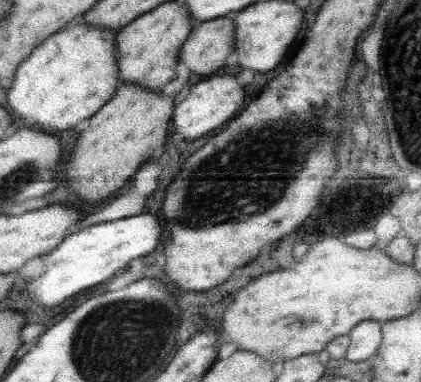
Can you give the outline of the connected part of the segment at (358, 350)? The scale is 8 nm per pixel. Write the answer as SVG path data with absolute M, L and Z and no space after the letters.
M363 320L349 333L350 346L346 353L346 360L359 363L369 360L382 342L382 322Z

